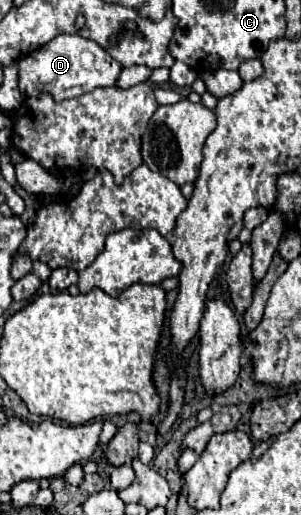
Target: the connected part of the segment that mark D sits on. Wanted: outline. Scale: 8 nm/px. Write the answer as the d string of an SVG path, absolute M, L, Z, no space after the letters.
M58 35L40 49L20 57L16 61L16 67L18 67L18 89L24 99L36 97L40 93L50 93L54 101L78 97L96 87L112 87L122 69L122 65L114 61L106 53L106 49L102 49L92 39L84 39L80 35Z

